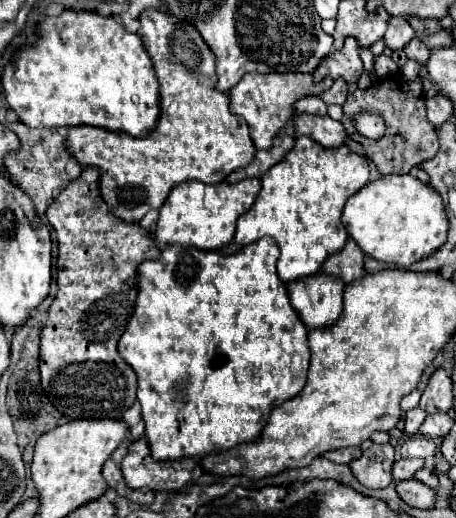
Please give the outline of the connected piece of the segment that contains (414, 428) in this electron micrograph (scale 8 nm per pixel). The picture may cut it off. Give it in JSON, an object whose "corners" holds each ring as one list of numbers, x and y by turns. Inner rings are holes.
{"corners":[[420,406,414,408,414,410,408,410,408,412,406,412,406,428,404,428,404,432,406,432,408,436,418,434,418,428,420,428,420,424,424,422,424,418,426,418,426,412,424,412]]}

